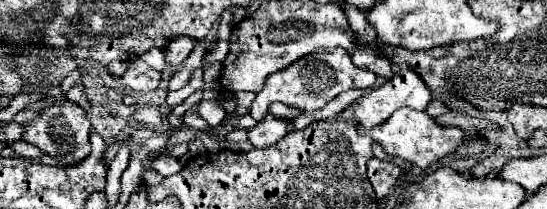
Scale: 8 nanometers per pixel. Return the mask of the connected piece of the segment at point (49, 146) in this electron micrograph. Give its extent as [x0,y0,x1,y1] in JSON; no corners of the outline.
[22,99,90,165]

